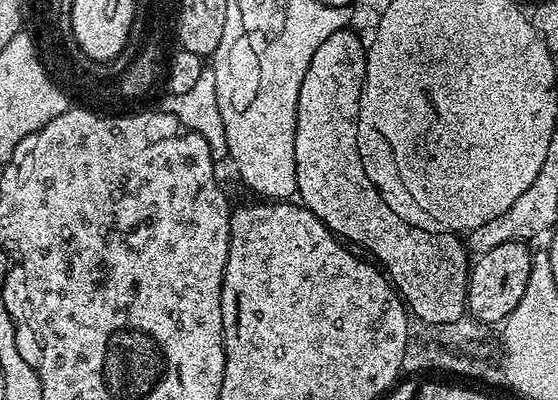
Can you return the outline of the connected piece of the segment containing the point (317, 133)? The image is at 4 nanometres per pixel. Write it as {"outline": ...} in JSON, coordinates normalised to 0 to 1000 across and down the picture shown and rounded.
{"outline":[[[627,70],[597,78],[597,88],[590,88],[590,98],[575,108],[575,118],[568,118],[554,155],[554,178],[547,178],[547,198],[539,198],[539,238],[532,238],[529,330],[534,500],[554,528],[561,528],[561,538],[568,538],[575,558],[588,563],[602,593],[620,598],[631,615],[645,613],[636,615],[645,625],[659,623],[667,633],[663,640],[690,675],[701,710],[742,790],[746,783],[762,810],[780,813],[778,818],[814,815],[828,805],[828,793],[837,783],[841,625],[814,583],[771,583],[767,573],[751,573],[719,548],[708,520],[690,508],[661,438],[654,438],[654,418],[643,405],[640,308],[658,165],[658,113],[640,85],[629,80]]]}

